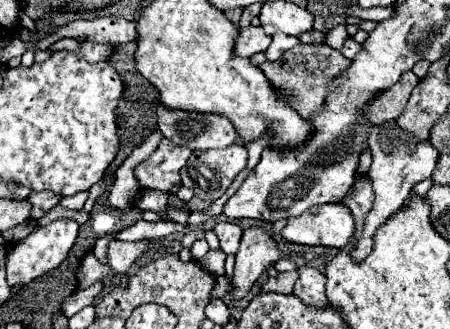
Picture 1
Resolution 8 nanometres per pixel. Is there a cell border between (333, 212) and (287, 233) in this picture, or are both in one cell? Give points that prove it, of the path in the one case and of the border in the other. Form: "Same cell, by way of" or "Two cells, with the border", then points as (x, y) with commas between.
Same cell, by way of (310, 225)

